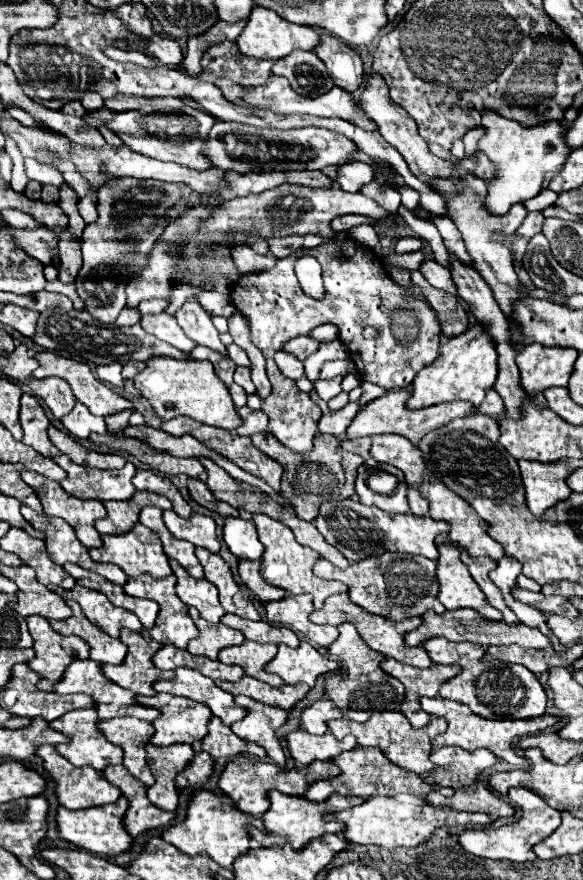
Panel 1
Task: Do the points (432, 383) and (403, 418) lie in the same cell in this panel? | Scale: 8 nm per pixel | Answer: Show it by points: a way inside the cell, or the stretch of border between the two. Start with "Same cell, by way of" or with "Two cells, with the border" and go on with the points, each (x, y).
Two cells, with the border (410, 388), (411, 396), (406, 402), (406, 408), (410, 410), (421, 410), (436, 404), (453, 401), (470, 401), (476, 410)

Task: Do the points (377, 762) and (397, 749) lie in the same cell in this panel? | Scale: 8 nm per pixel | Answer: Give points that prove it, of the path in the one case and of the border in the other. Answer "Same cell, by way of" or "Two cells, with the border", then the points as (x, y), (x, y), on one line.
Two cells, with the border (359, 745), (379, 748), (392, 764), (423, 776)

